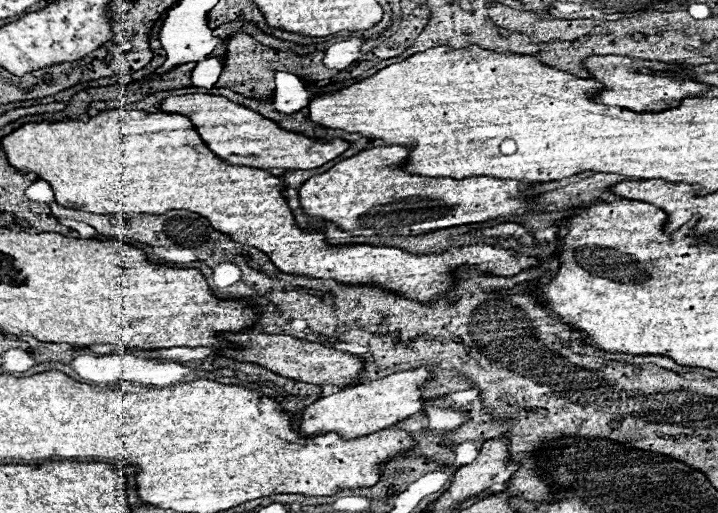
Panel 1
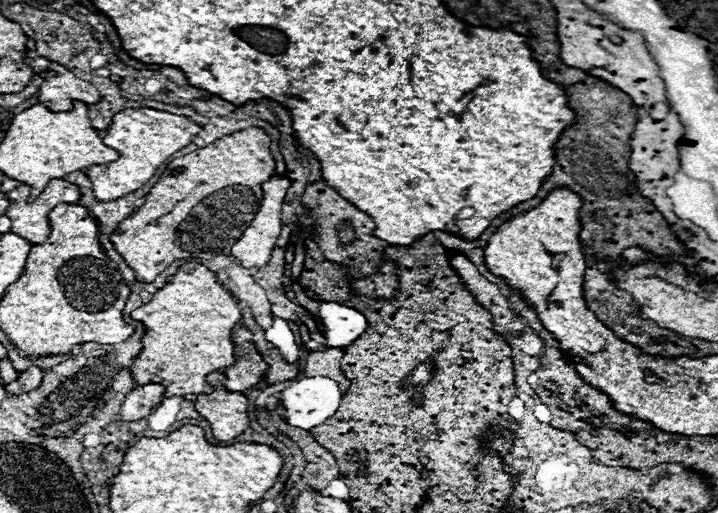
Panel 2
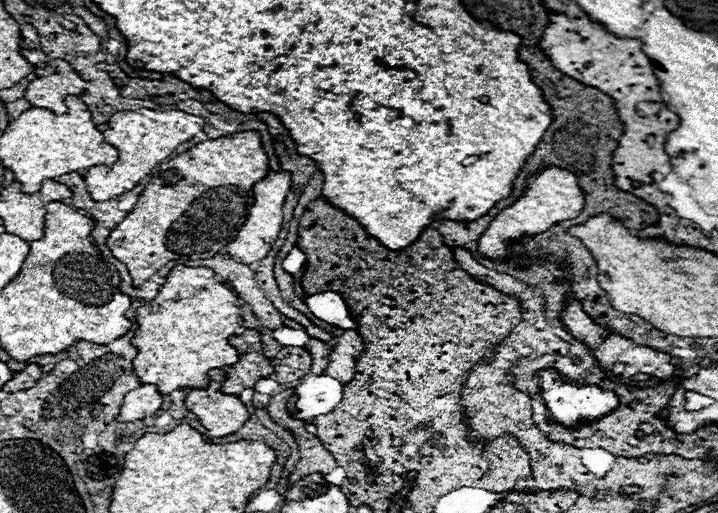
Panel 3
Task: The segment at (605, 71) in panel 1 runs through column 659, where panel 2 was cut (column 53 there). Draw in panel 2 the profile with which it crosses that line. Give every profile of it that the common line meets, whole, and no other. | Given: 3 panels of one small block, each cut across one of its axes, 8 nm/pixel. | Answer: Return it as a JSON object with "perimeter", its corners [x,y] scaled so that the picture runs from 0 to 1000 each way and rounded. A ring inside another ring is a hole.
{"perimeter":[[[70,121],[67,136],[75,136],[78,144],[64,152],[50,183],[53,199],[58,199],[64,211],[95,218],[103,195],[111,195],[117,203],[131,203],[136,195],[136,175],[125,160],[106,152],[92,129]]]}

